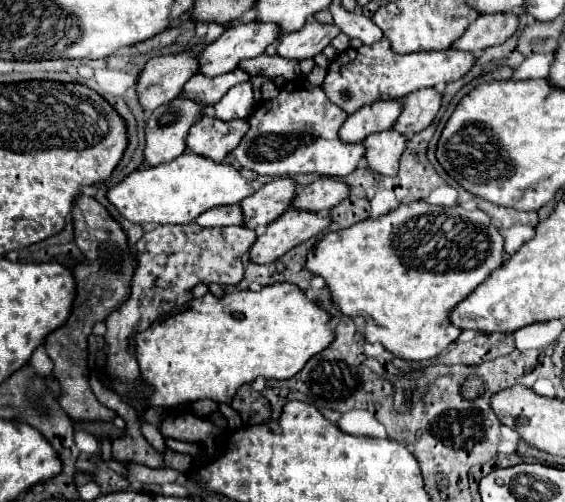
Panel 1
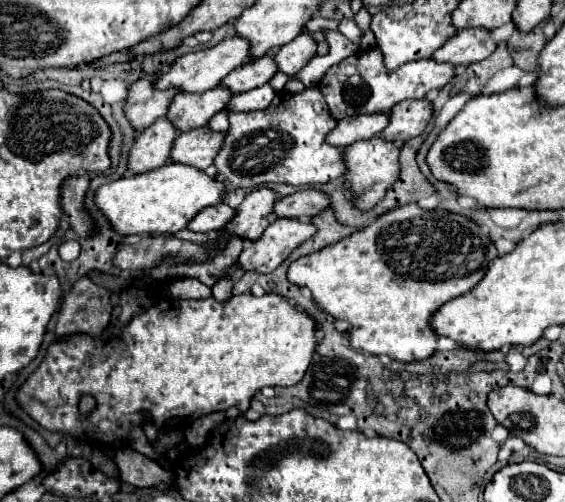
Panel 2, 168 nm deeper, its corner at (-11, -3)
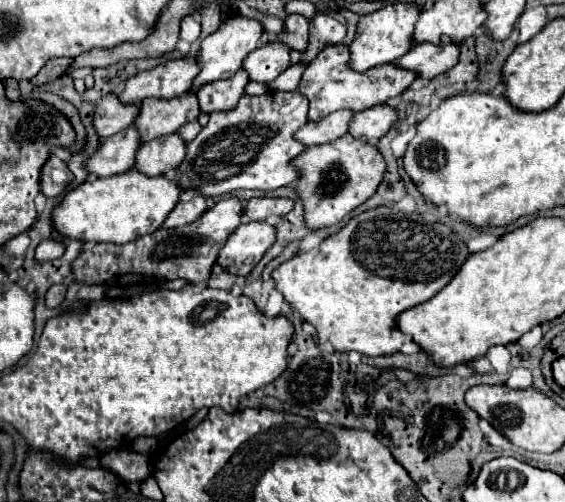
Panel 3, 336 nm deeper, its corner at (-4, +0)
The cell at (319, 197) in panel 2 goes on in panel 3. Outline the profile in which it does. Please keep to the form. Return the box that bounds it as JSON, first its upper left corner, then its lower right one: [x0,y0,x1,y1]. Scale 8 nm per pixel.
[241,198,293,222]

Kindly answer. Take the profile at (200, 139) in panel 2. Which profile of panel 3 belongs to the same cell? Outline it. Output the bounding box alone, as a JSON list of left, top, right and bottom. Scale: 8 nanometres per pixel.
[133,134,185,176]

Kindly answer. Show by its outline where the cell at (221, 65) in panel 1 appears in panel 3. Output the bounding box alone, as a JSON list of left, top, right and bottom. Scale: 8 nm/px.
[117,60,197,104]

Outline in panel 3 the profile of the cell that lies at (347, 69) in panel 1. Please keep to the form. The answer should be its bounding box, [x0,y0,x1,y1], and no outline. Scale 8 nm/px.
[297,44,417,122]

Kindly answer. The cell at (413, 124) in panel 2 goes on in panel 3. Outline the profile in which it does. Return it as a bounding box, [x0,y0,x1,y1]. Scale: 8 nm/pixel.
[349,106,397,144]

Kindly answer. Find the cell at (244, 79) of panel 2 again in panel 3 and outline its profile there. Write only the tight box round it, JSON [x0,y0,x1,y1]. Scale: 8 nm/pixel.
[197,70,249,114]

